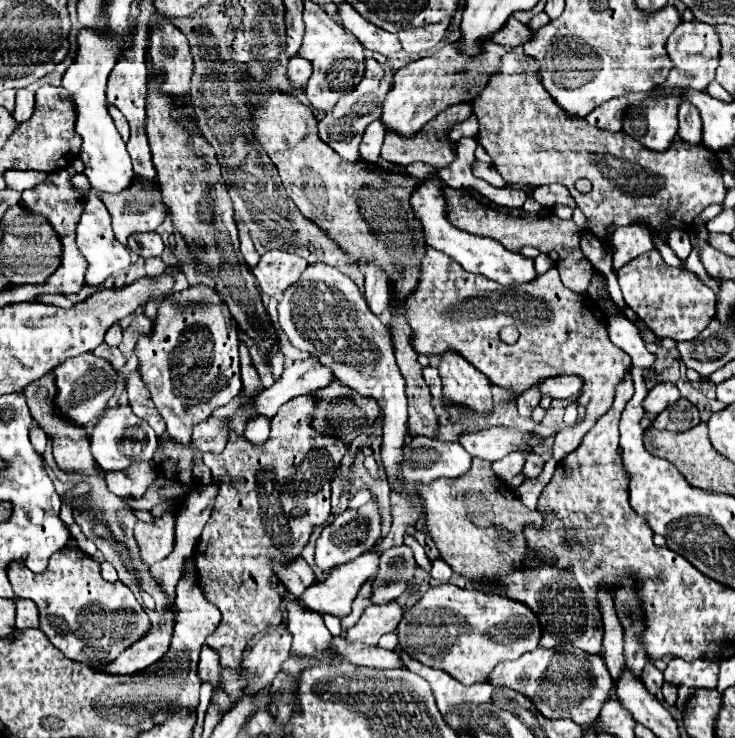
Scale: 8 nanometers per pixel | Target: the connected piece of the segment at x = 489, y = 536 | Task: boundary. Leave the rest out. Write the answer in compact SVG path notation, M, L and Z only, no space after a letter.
M477 457L472 458L470 470L464 476L438 478L430 486L420 488L428 512L428 532L440 550L440 558L448 562L454 568L454 572L470 580L498 580L508 576L508 562L518 562L518 556L524 558L528 550L524 528L526 526L542 528L544 518L540 512L528 512L528 508L522 506L522 502L516 498L516 494L512 496L512 492L514 490L506 482L494 476L490 462Z

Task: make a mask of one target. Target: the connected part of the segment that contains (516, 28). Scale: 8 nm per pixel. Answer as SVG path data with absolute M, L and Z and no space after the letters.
M514 16L508 18L508 22L504 24L502 30L498 30L498 34L490 36L492 42L502 44L502 46L520 46L524 40L532 38L532 32L528 30L528 26L524 26L522 22L518 22Z

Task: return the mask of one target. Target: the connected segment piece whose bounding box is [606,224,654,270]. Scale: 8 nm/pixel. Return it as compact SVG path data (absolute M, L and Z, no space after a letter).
M636 224L616 228L616 232L608 236L606 244L610 246L614 254L614 270L624 266L624 262L630 262L632 258L654 248L650 240L650 230L644 226L636 226Z

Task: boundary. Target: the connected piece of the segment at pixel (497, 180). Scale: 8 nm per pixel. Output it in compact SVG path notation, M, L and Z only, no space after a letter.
M476 159L472 167L472 172L476 178L482 178L482 180L486 180L488 184L492 184L492 186L496 186L496 188L504 188L504 186L506 186L506 182L504 182L502 176L494 170L492 164Z

